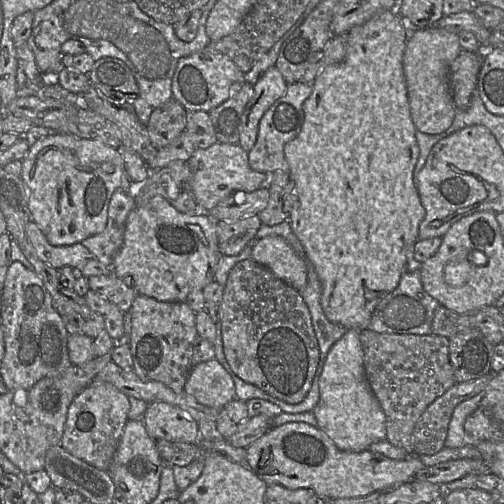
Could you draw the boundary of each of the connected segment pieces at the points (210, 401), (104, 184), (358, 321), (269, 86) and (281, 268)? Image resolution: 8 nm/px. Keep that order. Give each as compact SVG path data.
M215 358L191 368L184 392L199 404L217 409L223 409L236 396L232 377Z
M50 132L36 135L23 158L21 179L27 191L31 219L53 246L81 243L106 228L108 205L116 190L134 196L135 185L127 176L124 160L117 149L99 140L78 138L69 133Z
M386 10L373 16L367 22L355 26L347 33L348 43L344 59L326 66L312 83L312 93L303 103L304 121L298 136L284 146L289 174L295 184L296 201L289 214L293 232L300 240L307 257L312 262L321 285L321 306L327 319L344 328L358 331L368 328L371 316L378 302L398 286L401 276L406 272L409 257L418 241L419 226L425 217L414 179L414 168L419 156L416 141L416 127L411 118L406 79L403 70L403 54L409 37L409 30L395 10Z
M275 65L268 68L254 87L254 95L241 117L239 145L249 152L256 143L259 122L272 104L284 95L288 83Z
M267 236L258 240L252 248L251 259L270 269L298 292L305 289L307 265L281 236Z

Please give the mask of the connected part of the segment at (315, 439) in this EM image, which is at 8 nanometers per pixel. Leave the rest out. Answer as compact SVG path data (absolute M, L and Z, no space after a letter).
M288 422L270 429L246 448L246 460L249 468L267 485L279 484L292 490L310 489L324 500L365 497L413 480L416 473L425 468L416 454L409 454L404 460L393 460L370 449L361 452L342 451L321 429L305 422Z

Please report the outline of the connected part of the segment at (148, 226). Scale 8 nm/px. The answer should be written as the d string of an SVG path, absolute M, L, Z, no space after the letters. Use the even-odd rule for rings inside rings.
M155 196L129 213L123 245L113 260L111 271L131 286L137 295L161 302L185 302L190 292L203 290L215 280L215 268L222 256L218 247L216 223L204 215L183 214L163 197Z

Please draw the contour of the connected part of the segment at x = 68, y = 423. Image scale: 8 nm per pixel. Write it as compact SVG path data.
M93 381L72 401L67 412L61 446L76 458L91 466L108 471L125 424L129 420L129 398L112 384Z

